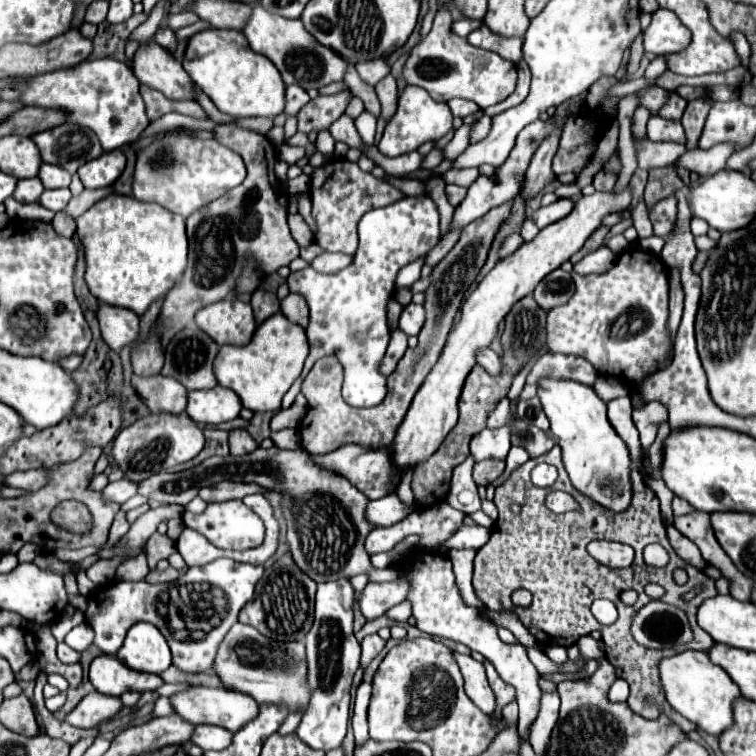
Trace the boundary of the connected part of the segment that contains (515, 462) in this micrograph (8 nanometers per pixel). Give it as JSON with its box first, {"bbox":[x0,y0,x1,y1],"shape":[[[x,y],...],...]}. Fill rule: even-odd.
{"bbox":[492,445,530,485],"shape":[[[514,445],[514,447],[510,449],[508,457],[506,457],[506,471],[504,471],[504,475],[500,475],[492,485],[500,485],[500,483],[504,483],[504,479],[508,479],[510,473],[512,473],[516,467],[524,465],[528,459],[530,459],[528,451],[526,451],[524,447],[520,447],[520,445]]]}

